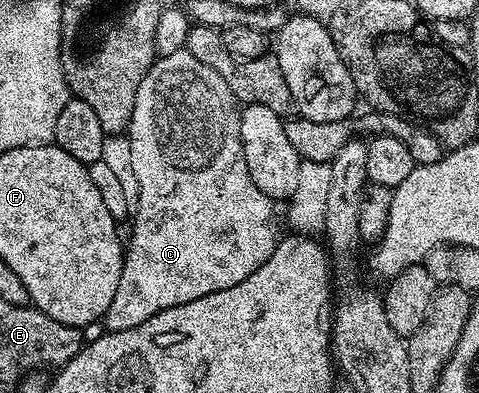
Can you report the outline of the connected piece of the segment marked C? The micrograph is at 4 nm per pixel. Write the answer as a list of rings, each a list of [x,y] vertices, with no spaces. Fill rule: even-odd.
[[[185,51],[160,56],[151,70],[141,79],[141,87],[137,87],[137,99],[133,99],[133,115],[126,127],[125,136],[129,139],[129,148],[133,154],[133,172],[137,175],[137,207],[133,210],[135,226],[131,229],[131,242],[127,241],[123,254],[123,270],[121,283],[117,283],[117,291],[113,295],[113,303],[109,303],[109,311],[103,316],[102,324],[110,332],[129,331],[129,327],[137,327],[145,323],[145,319],[153,319],[161,311],[169,307],[177,307],[181,303],[193,303],[193,299],[201,299],[201,295],[213,295],[213,291],[225,291],[225,287],[234,287],[241,283],[273,255],[275,243],[281,236],[281,230],[275,226],[276,202],[265,195],[253,183],[253,175],[249,175],[249,167],[245,167],[245,151],[241,143],[240,102],[236,101],[233,91],[229,91],[229,83],[213,71],[213,67],[205,67],[201,59],[195,59]]]

